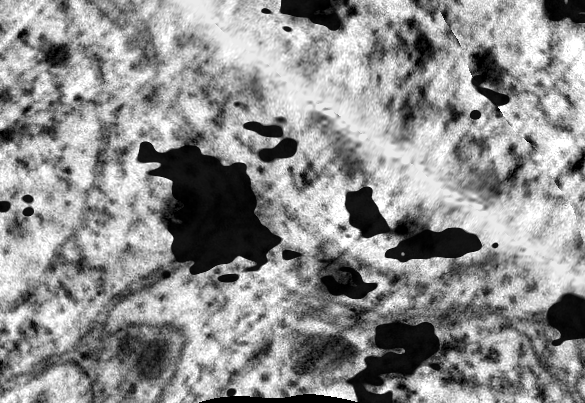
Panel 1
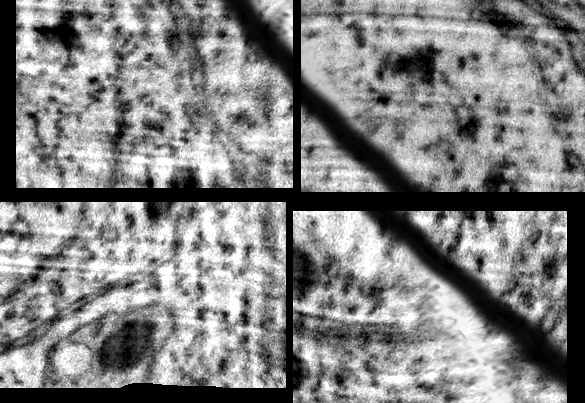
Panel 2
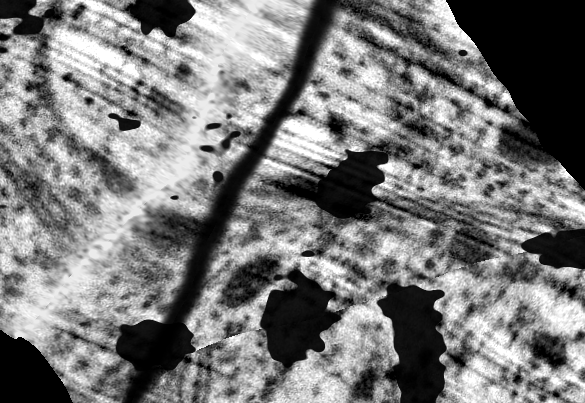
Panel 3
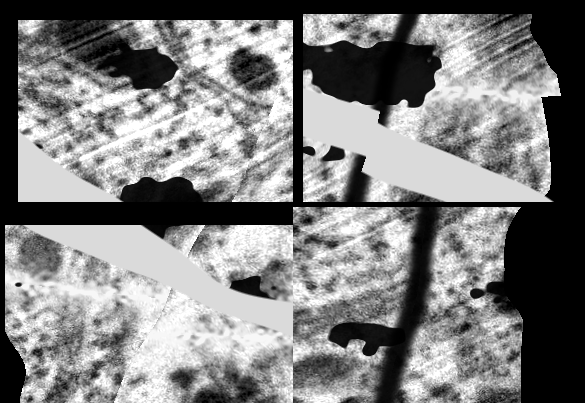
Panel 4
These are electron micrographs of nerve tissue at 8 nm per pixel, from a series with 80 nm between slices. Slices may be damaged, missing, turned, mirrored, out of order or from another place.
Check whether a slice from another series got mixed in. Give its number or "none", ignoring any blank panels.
none

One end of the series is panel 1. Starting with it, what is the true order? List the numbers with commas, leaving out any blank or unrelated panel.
1, 2, 4, 3

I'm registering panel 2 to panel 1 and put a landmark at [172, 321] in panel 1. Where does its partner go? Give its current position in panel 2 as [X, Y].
[147, 314]

